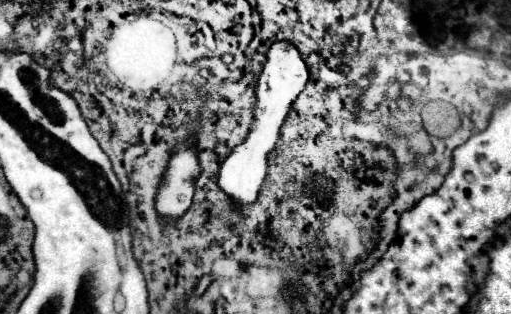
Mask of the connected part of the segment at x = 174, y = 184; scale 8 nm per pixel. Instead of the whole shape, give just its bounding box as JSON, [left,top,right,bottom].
[155,143,199,219]

